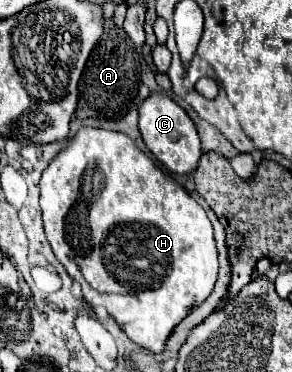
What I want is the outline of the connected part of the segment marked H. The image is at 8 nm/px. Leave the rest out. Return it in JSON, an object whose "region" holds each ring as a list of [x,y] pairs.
{"region":[[[80,128],[76,136],[68,142],[68,146],[48,164],[48,168],[42,174],[40,180],[42,196],[40,196],[40,206],[42,206],[42,220],[44,220],[44,232],[46,238],[58,258],[58,262],[66,268],[68,276],[82,286],[82,296],[92,308],[104,308],[126,332],[126,336],[150,350],[150,352],[162,352],[164,342],[170,336],[172,328],[186,318],[186,314],[202,304],[206,296],[212,292],[216,276],[218,276],[218,252],[216,252],[216,242],[214,242],[214,232],[212,224],[204,212],[204,208],[166,172],[162,172],[126,134],[114,132],[114,130],[100,130],[100,128]]]}

